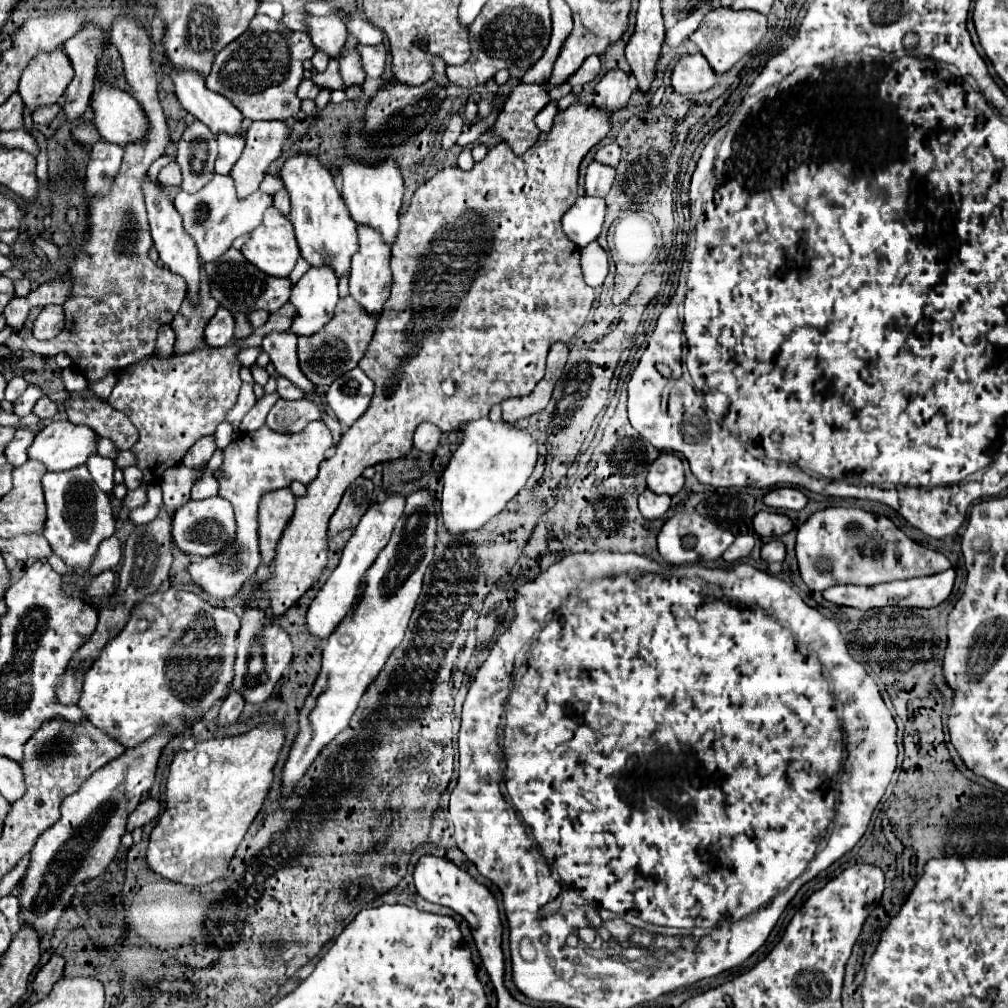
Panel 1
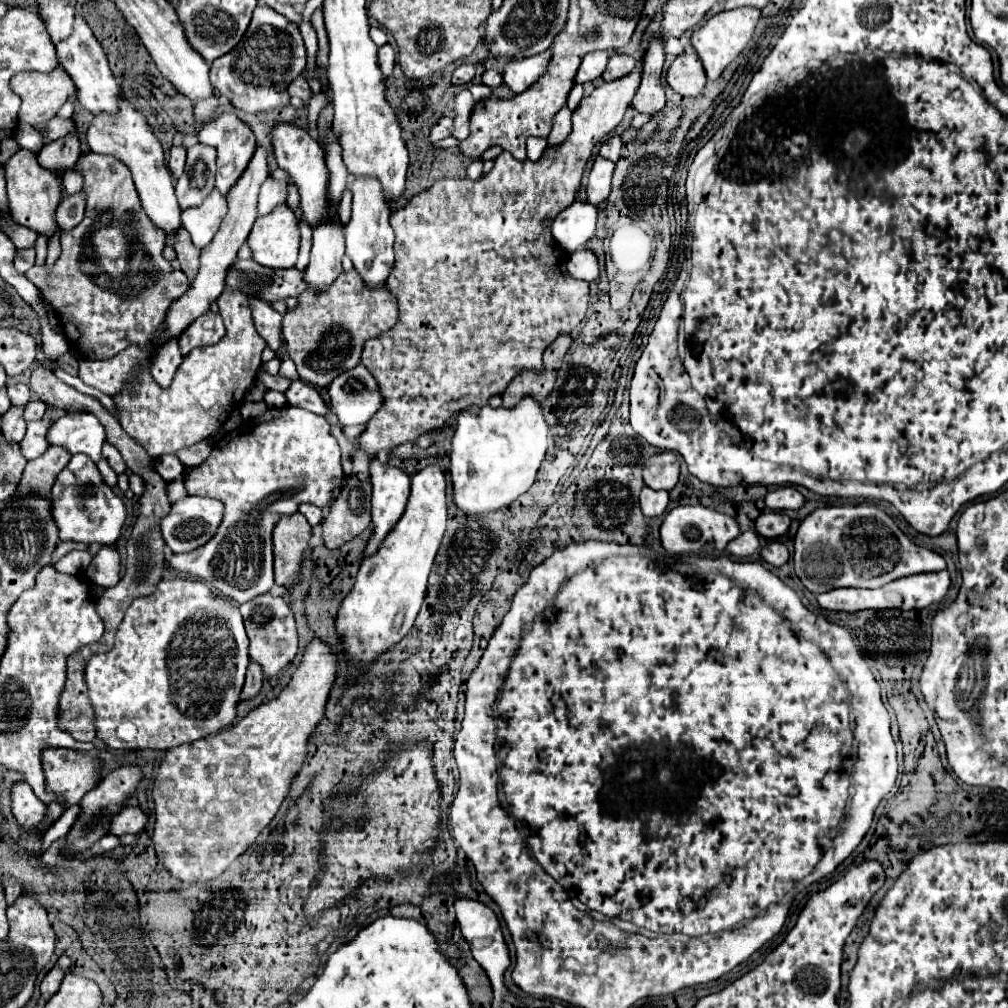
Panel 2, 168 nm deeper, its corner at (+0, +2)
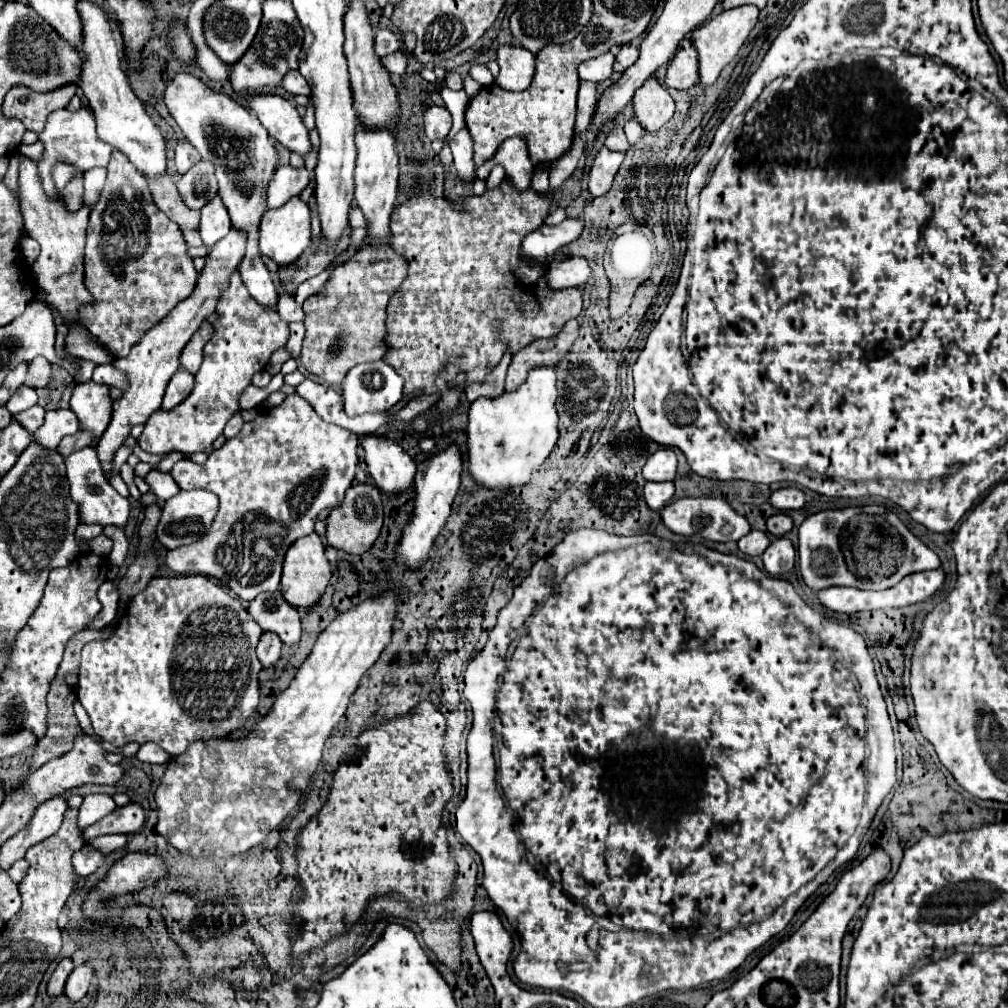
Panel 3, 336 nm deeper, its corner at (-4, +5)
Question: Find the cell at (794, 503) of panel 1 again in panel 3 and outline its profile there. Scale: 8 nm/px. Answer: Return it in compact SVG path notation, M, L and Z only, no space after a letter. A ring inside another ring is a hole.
M783 487L773 491L771 495L771 505L779 511L789 511L789 509L801 509L805 505L805 493L797 487Z

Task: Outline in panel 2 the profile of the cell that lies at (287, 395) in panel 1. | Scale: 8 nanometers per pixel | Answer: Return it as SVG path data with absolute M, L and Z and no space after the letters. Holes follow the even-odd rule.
M295 380L289 390L285 392L287 396L287 402L291 406L299 406L299 408L305 408L309 412L315 412L319 416L327 416L331 410L327 406L327 402L323 400L323 396L319 394L319 390L313 386L313 384L307 384L303 380Z

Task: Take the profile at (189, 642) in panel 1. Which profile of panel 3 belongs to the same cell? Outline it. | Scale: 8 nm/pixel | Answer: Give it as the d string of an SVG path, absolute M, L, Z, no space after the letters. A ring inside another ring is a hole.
M205 575L155 577L147 585L145 591L141 591L139 595L135 595L131 599L131 605L127 607L127 613L125 613L125 617L119 623L119 633L115 633L115 637L111 637L111 641L91 641L81 651L81 669L79 669L79 691L77 691L77 697L79 697L81 705L85 707L85 711L91 717L91 725L93 725L95 735L107 739L113 745L125 745L129 741L137 741L141 745L141 743L153 741L159 747L163 747L169 755L179 755L195 739L221 737L221 735L229 735L231 731L243 727L243 723L255 711L255 707L259 703L259 679L257 679L257 673L261 671L261 663L259 663L259 659L255 655L255 647L259 643L261 633L263 631L259 629L259 625L255 625L255 621L251 621L251 615L247 613L245 605L239 599L231 597L213 579L209 579Z

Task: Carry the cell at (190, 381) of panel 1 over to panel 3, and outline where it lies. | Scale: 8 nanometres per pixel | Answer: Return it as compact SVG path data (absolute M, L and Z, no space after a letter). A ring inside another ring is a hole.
M239 273L231 277L231 285L219 299L219 321L213 323L215 333L203 349L203 363L195 375L195 385L187 399L165 411L157 409L145 423L141 433L141 449L147 453L181 451L185 455L205 451L223 433L225 423L239 409L239 395L251 385L255 373L263 371L273 351L285 345L289 327L277 315L277 309L263 309L249 297Z

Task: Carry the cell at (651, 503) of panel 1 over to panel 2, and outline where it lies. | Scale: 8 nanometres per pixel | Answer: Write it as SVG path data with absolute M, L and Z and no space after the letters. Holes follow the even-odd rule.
M643 486L639 502L641 502L641 510L643 510L645 516L649 516L649 518L661 516L665 512L665 508L667 508L669 494L665 490L651 490L651 488Z

